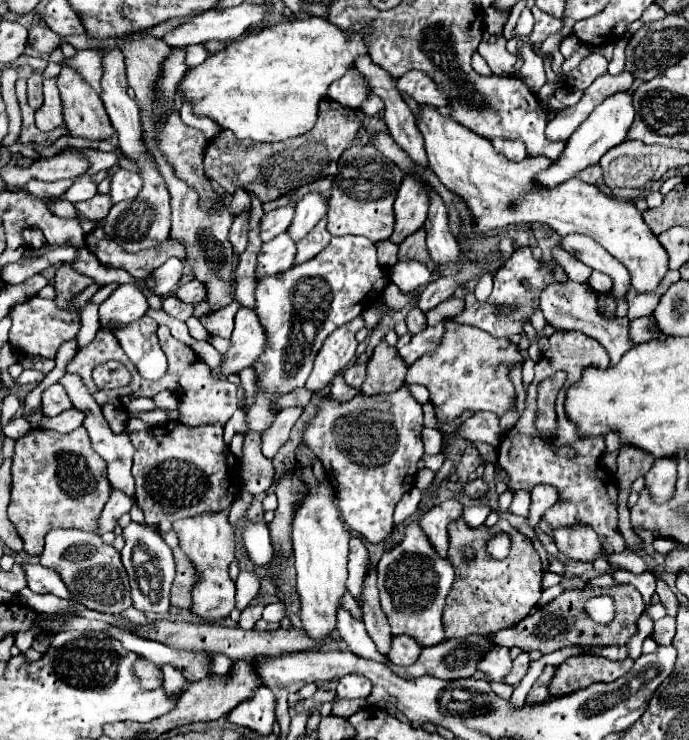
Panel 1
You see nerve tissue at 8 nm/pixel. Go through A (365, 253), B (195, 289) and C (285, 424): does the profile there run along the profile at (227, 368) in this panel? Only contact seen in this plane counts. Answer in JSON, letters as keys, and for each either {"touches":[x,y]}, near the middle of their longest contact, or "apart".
{"A":{"touches":[264,336]},"B":"apart","C":"apart"}

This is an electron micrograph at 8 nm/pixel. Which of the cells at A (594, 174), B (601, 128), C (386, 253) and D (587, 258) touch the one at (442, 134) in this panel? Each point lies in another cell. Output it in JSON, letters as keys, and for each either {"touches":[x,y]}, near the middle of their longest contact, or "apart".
{"A":{"touches":[585,181]},"B":{"touches":[548,187]},"C":"apart","D":{"touches":[606,251]}}

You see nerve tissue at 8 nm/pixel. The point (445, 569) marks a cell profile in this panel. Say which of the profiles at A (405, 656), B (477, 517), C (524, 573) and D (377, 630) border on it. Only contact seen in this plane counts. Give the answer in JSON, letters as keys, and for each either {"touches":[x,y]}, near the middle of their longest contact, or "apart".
{"A":{"touches":[410,637]},"B":"apart","C":{"touches":[447,595]},"D":{"touches":[380,604]}}

